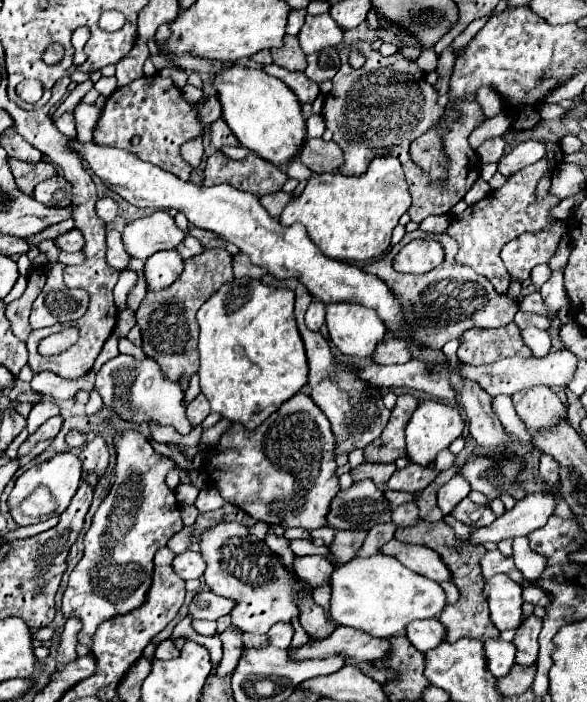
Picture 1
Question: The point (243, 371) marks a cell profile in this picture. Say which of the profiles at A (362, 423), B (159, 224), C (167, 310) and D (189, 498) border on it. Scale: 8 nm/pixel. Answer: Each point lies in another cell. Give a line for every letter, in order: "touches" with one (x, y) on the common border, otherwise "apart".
A: touches (282, 287)
B: apart
C: touches (198, 323)
D: apart

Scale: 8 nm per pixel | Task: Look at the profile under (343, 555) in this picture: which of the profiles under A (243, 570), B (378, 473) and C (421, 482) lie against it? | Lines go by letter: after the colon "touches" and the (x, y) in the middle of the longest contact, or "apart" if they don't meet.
A: apart
B: apart
C: apart

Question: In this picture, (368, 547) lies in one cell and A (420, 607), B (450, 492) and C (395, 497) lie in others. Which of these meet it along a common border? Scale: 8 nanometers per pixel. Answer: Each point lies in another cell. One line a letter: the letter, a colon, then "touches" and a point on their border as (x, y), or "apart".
A: touches (367, 556)
B: apart
C: apart

